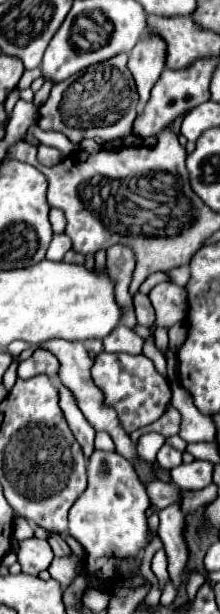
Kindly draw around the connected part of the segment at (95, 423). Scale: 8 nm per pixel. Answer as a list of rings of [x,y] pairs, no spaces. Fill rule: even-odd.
[[[54,339],[41,344],[40,348],[46,348],[52,354],[54,354],[60,363],[60,382],[70,388],[70,392],[76,396],[78,400],[78,406],[82,410],[82,414],[86,416],[86,420],[90,422],[90,426],[94,430],[104,430],[112,436],[114,444],[116,444],[116,452],[120,452],[128,462],[136,462],[140,460],[138,452],[136,452],[136,444],[132,442],[130,434],[124,432],[124,428],[120,428],[120,420],[116,420],[116,412],[112,412],[112,408],[104,406],[104,394],[100,392],[100,388],[96,388],[96,384],[92,384],[92,374],[90,374],[90,368],[94,364],[94,360],[90,360],[86,348],[82,342],[68,342],[68,340]]]

